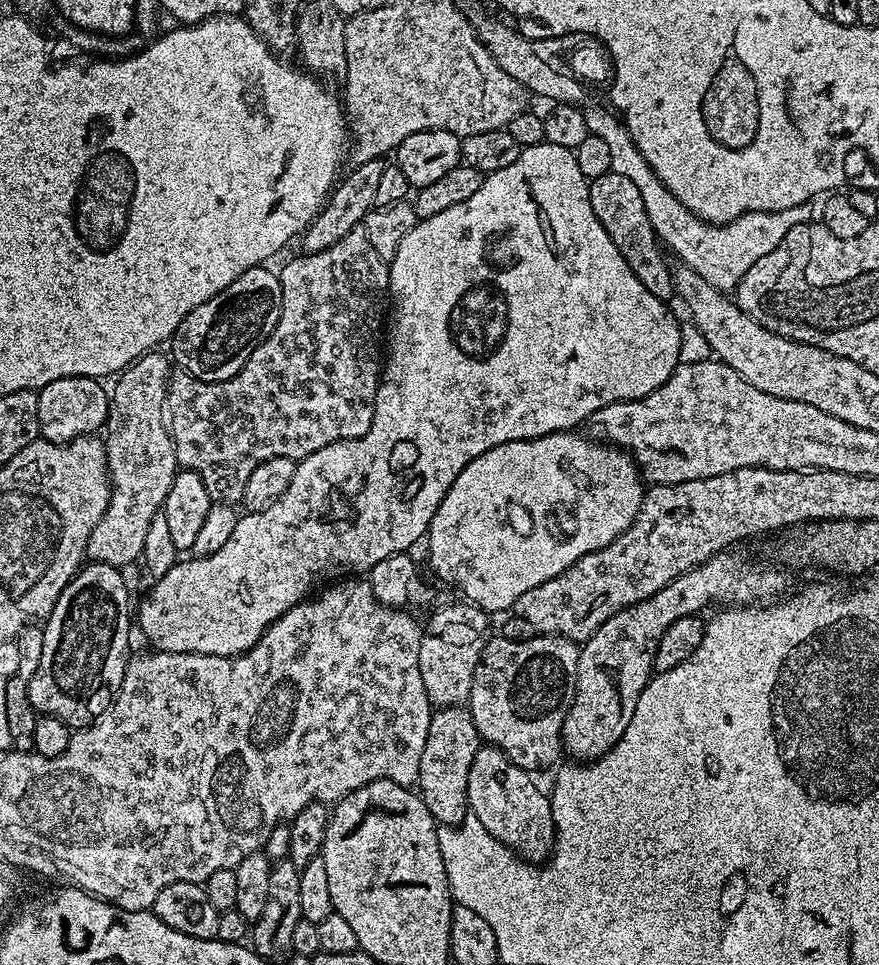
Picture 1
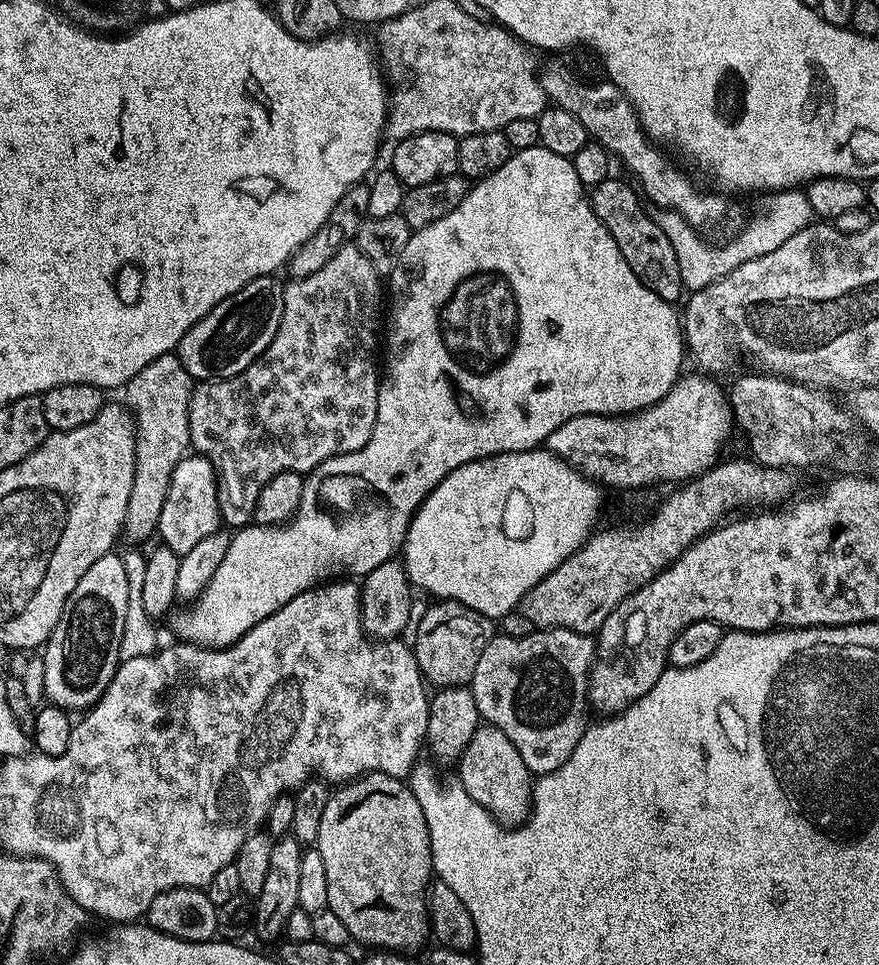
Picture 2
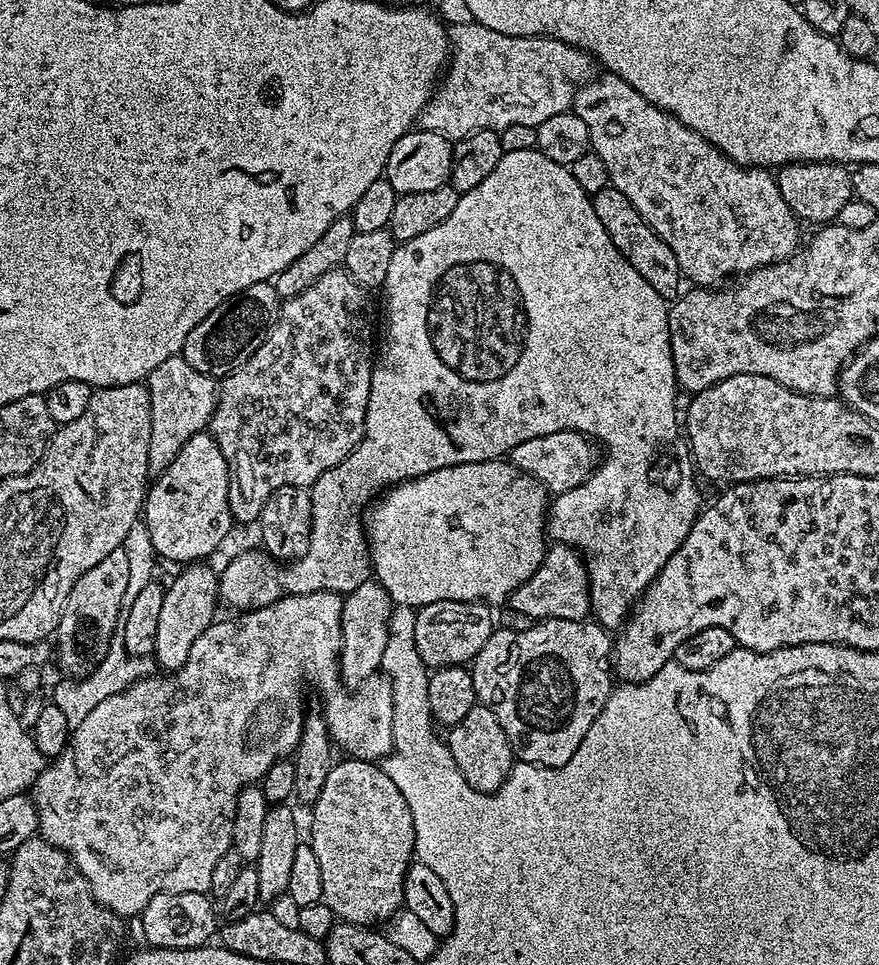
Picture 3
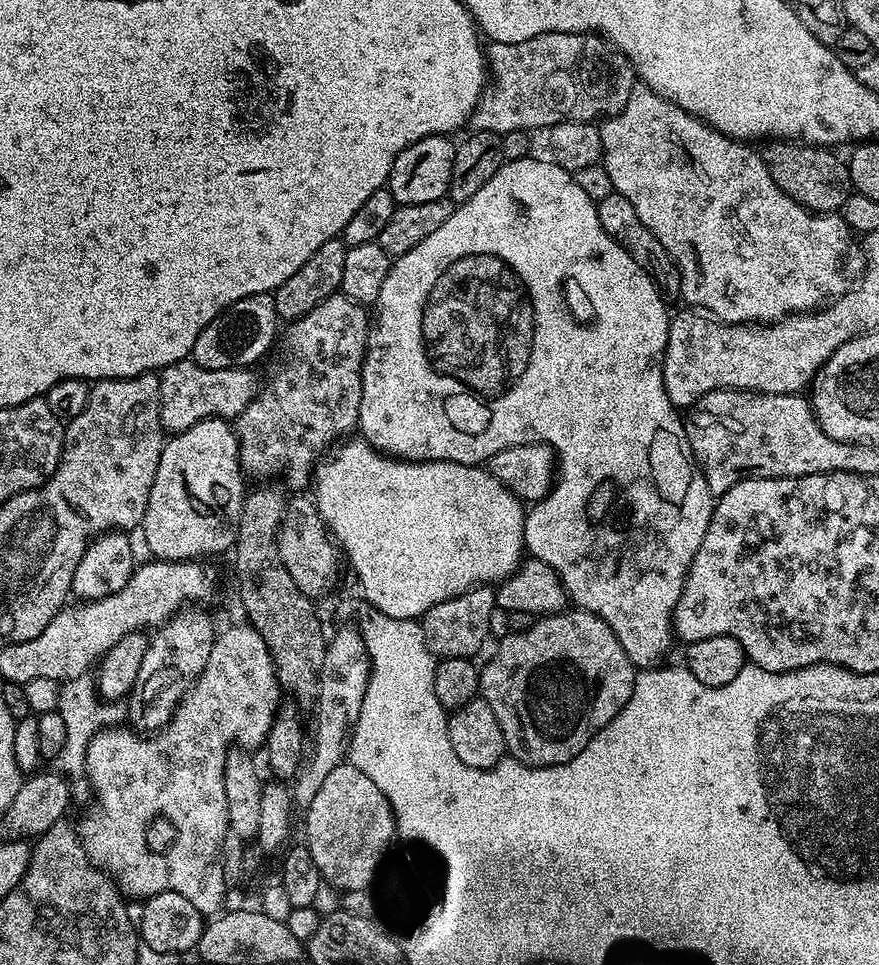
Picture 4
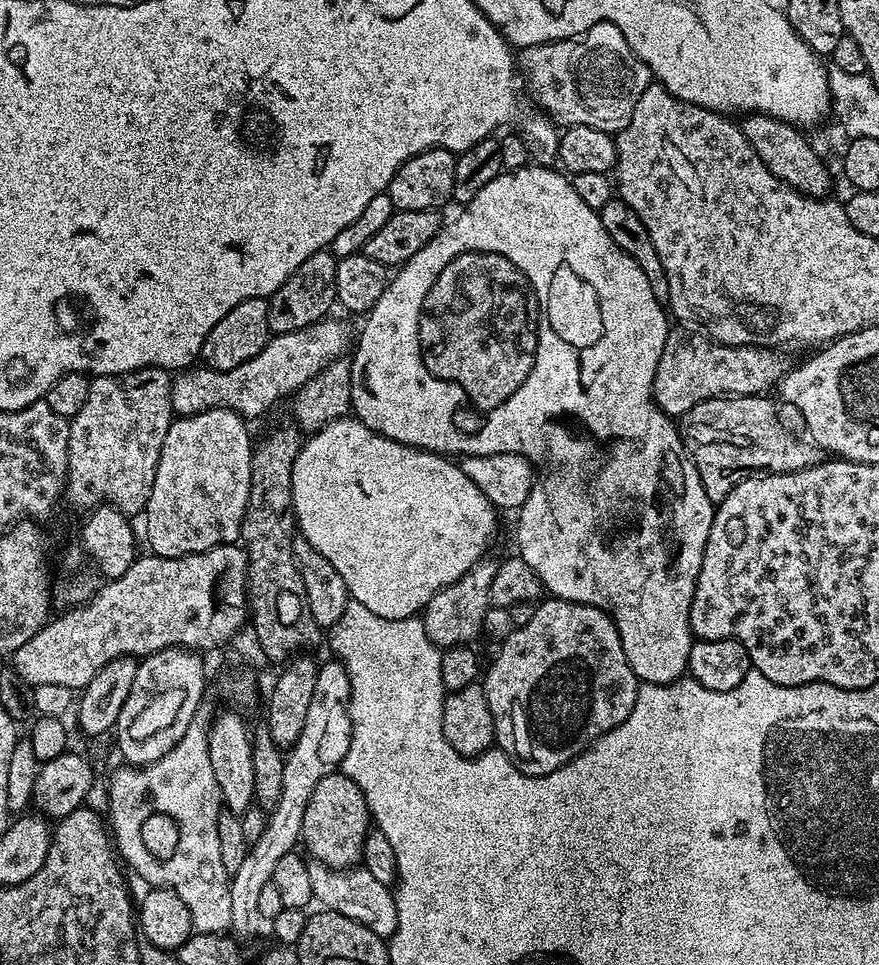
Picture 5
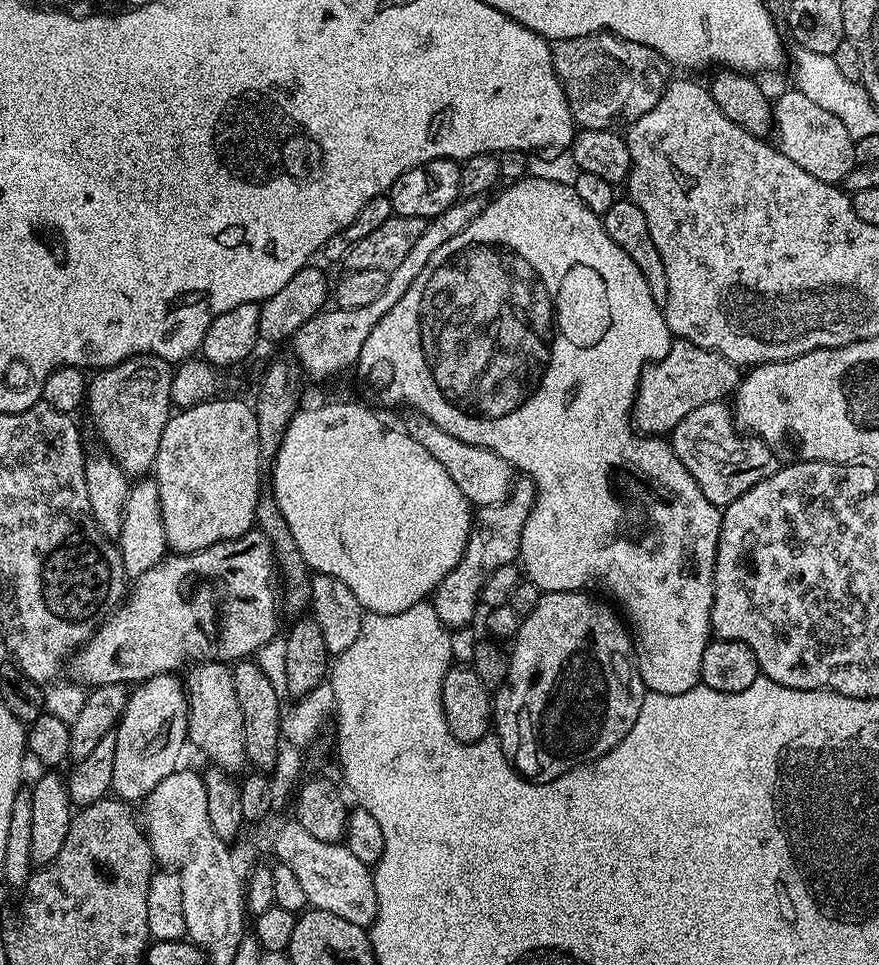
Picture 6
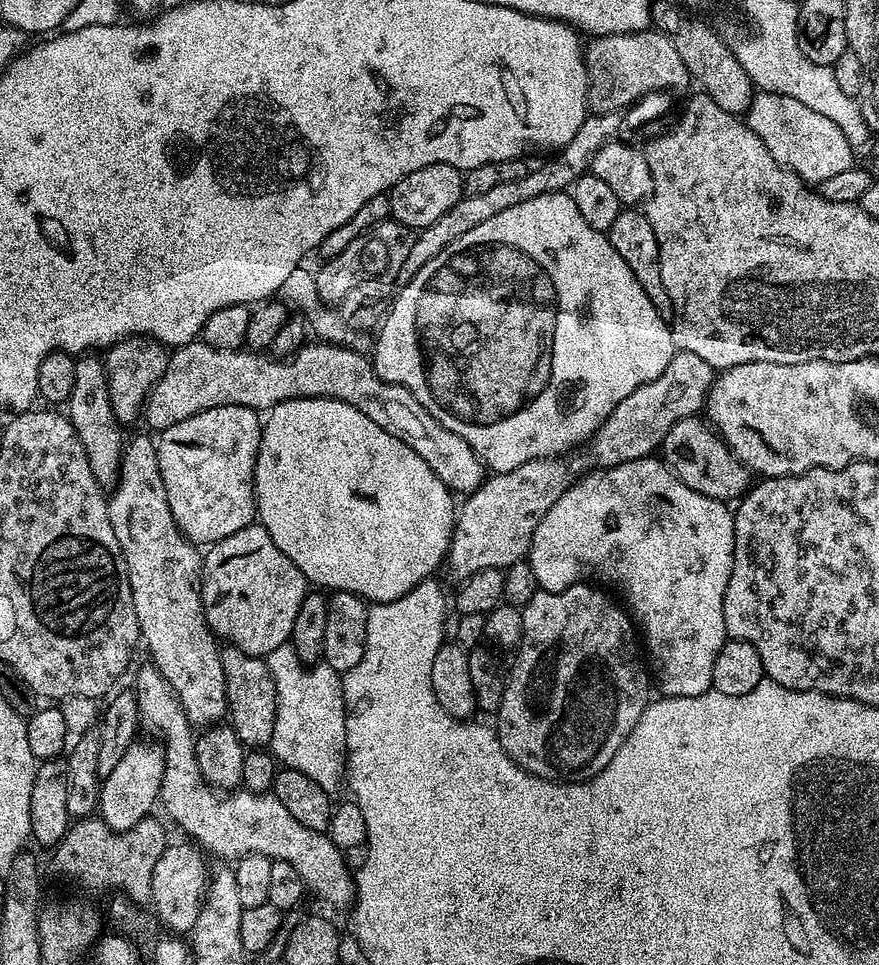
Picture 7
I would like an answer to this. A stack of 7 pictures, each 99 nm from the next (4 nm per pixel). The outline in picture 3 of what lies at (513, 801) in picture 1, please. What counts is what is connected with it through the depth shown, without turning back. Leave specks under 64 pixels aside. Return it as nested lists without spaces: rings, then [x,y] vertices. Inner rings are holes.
[[[478,702],[462,722],[451,725],[447,732],[448,749],[458,770],[462,770],[466,782],[479,792],[497,792],[512,773],[514,753],[506,730],[502,730],[494,710],[490,710],[486,705]]]

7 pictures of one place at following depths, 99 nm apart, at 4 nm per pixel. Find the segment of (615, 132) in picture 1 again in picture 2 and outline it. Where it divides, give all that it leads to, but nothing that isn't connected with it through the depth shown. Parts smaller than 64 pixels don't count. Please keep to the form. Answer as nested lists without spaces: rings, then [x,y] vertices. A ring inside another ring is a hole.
[[[784,189],[780,192],[767,193],[764,197],[764,210],[756,215],[732,240],[727,244],[713,247],[708,244],[703,236],[692,224],[686,222],[676,211],[659,209],[653,220],[666,234],[670,246],[677,255],[679,274],[682,276],[683,284],[687,291],[693,292],[712,285],[719,278],[730,274],[743,262],[760,258],[763,254],[773,253],[782,246],[786,239],[793,237],[798,230],[807,228],[813,221],[814,210],[810,206],[809,198],[801,189]]]

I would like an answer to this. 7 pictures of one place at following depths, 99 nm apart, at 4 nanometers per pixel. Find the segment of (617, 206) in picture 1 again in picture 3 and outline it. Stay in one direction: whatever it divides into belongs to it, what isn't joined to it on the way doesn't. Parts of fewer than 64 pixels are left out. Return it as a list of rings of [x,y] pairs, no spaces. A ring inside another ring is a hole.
[[[609,186],[592,197],[592,205],[594,214],[598,214],[598,222],[606,226],[610,242],[618,246],[626,262],[630,262],[630,266],[634,266],[634,270],[638,270],[638,274],[642,274],[642,278],[646,278],[646,282],[650,282],[650,286],[658,290],[665,302],[675,301],[682,292],[682,273],[678,266],[678,258],[674,258],[674,250],[670,250],[668,243],[645,222],[642,214],[634,210],[634,202],[630,202],[630,198],[626,198],[626,194],[622,194],[617,188]]]

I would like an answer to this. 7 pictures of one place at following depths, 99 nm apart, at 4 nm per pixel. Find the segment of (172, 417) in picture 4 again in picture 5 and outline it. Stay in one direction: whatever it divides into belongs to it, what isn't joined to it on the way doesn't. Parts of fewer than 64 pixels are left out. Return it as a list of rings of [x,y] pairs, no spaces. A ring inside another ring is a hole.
[[[323,318],[304,329],[273,335],[261,352],[242,362],[242,366],[234,366],[234,370],[193,366],[181,371],[172,381],[173,413],[177,417],[193,416],[206,410],[228,408],[245,418],[262,415],[275,400],[298,392],[329,362],[339,359],[347,346],[349,349],[347,326],[332,319]]]

